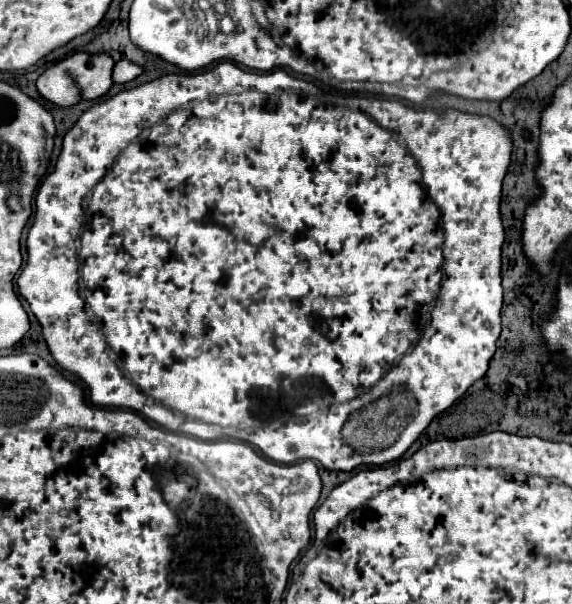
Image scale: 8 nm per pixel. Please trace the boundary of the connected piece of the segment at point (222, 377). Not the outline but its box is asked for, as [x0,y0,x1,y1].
[17,61,511,471]

